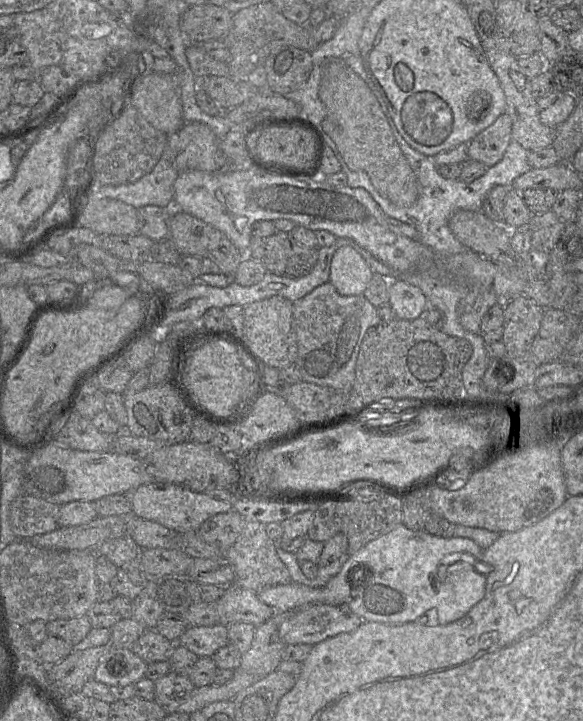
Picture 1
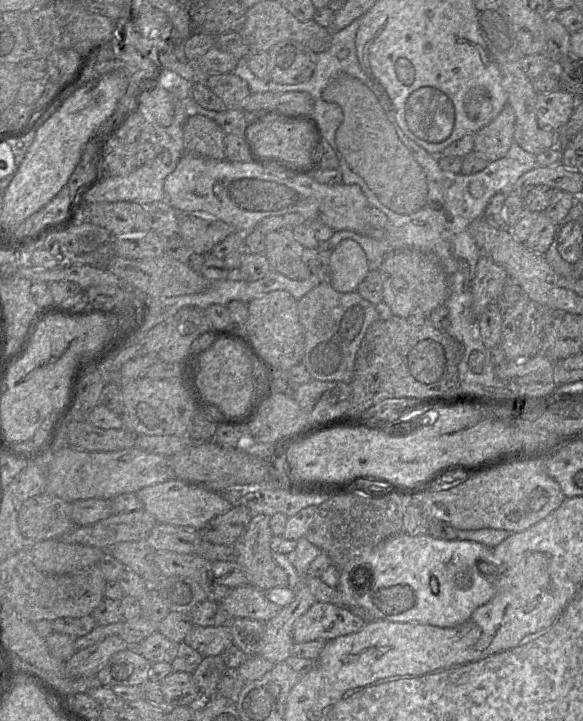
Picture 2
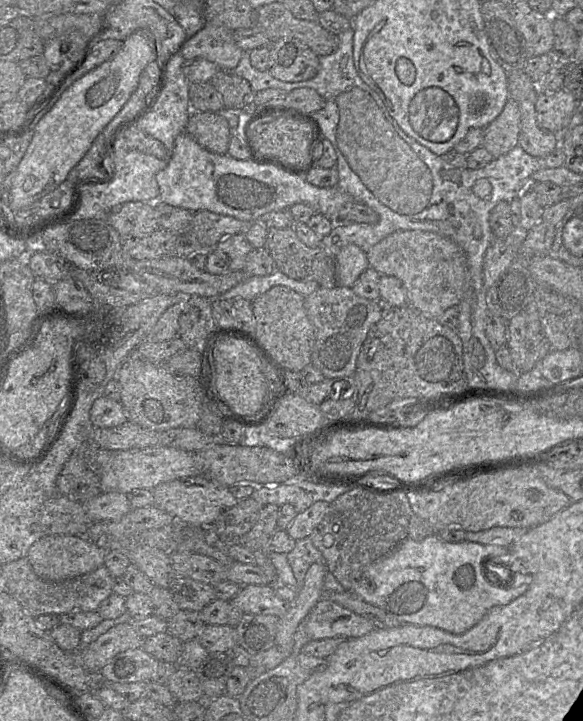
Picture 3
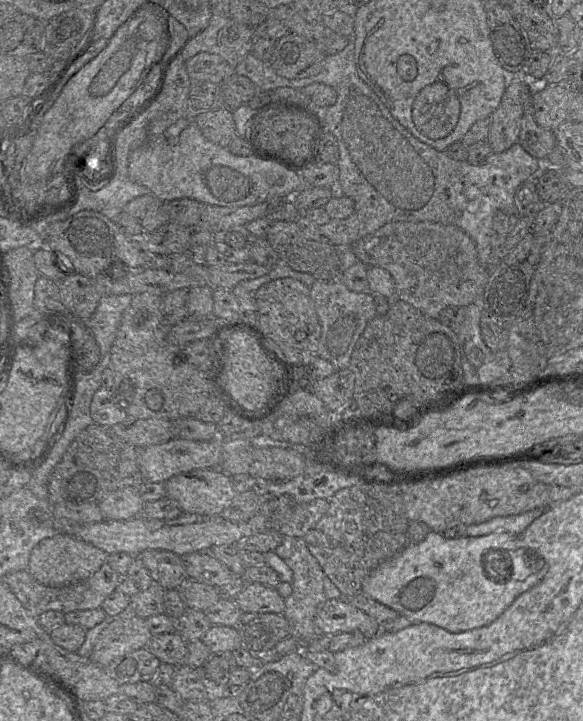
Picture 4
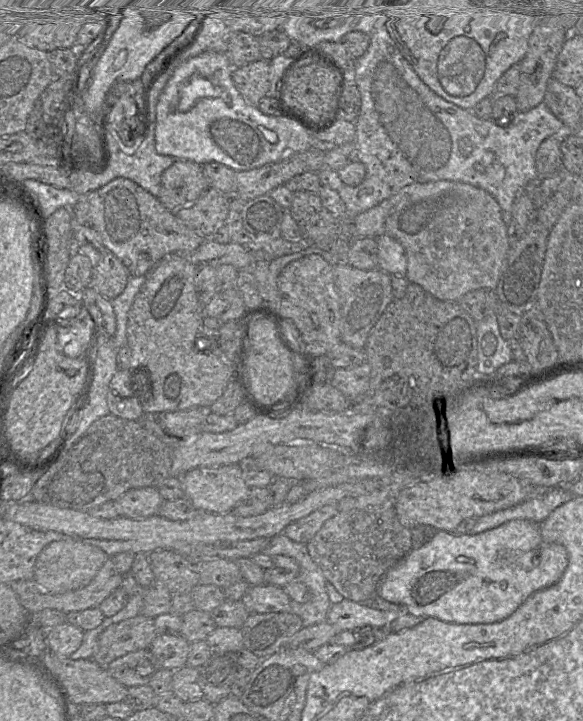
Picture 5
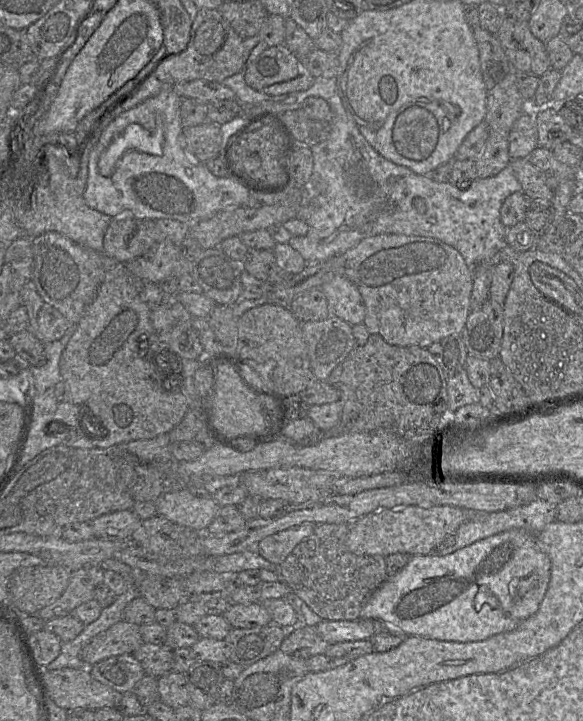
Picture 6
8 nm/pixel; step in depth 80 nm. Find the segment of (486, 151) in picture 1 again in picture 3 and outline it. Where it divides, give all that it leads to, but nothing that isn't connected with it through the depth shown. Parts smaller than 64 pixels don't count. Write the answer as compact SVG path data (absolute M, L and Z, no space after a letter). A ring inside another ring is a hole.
M509 98L501 113L484 128L482 146L493 158L500 157L517 145L519 129L519 106Z

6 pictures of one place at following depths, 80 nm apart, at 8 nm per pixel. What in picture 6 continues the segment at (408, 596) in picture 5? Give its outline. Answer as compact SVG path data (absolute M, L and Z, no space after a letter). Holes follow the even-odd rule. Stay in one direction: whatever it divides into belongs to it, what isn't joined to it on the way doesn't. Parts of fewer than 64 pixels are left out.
M511 529L445 556L413 555L400 571L388 576L370 595L359 619L380 621L380 628L389 625L408 636L454 642L479 642L510 631L538 610L550 581L551 560L540 549L536 535Z

